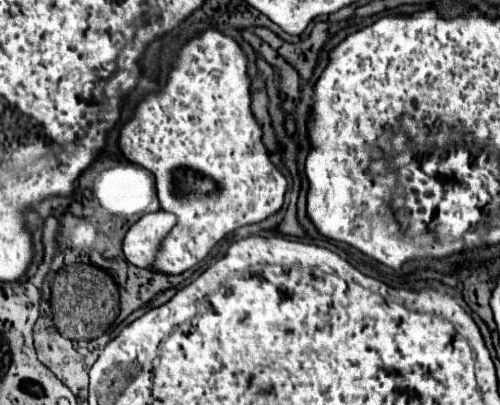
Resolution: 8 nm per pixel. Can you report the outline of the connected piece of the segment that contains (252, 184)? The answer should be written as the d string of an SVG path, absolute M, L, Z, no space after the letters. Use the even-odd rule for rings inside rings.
M206 29L200 37L192 39L180 49L168 85L158 93L146 95L134 117L120 131L120 149L126 159L142 165L154 175L160 209L178 217L178 225L170 237L162 241L156 271L176 275L194 267L220 239L234 233L238 227L264 221L282 207L286 177L270 163L260 137L262 129L250 113L250 79L246 75L246 57L234 39L224 37L214 29ZM186 173L196 173L204 179L210 179L214 189L210 193L198 193L198 189L180 189L180 185L184 185L184 181L190 177Z

